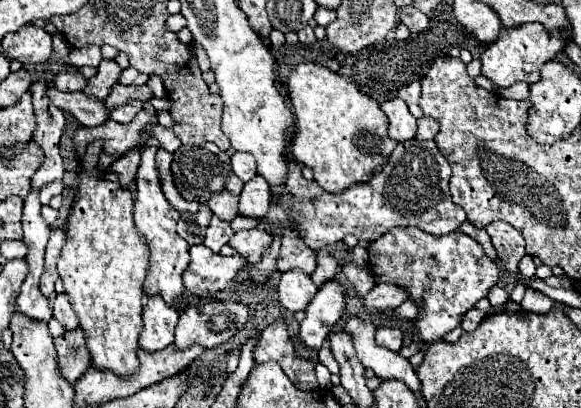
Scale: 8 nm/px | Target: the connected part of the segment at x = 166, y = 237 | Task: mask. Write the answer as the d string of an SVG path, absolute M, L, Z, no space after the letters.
M144 147L140 155L140 167L136 173L136 203L134 203L134 221L138 231L146 237L150 247L150 269L144 281L144 293L160 293L166 301L176 303L176 299L184 293L182 273L190 261L188 243L176 233L176 221L180 213L172 209L168 199L160 187L160 173L156 167L156 147Z

